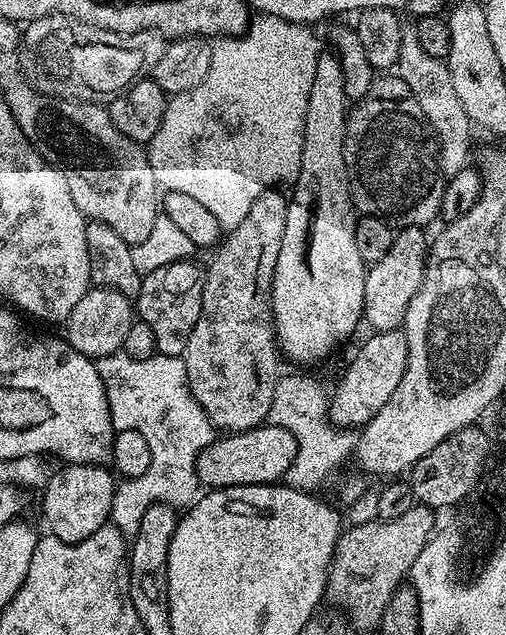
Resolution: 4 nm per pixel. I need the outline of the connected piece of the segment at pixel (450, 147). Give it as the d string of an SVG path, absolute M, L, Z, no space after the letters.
M407 35L400 45L400 57L397 66L398 76L411 89L415 101L419 103L424 116L431 121L441 146L440 174L446 178L455 176L470 164L471 130L473 124L467 117L463 103L456 96L448 64L439 58L429 57L419 44L416 36Z

